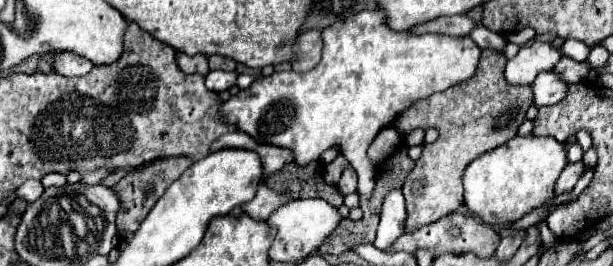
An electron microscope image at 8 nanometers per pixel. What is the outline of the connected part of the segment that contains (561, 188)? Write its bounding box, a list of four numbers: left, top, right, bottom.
[554,162,584,196]

